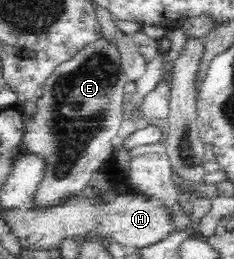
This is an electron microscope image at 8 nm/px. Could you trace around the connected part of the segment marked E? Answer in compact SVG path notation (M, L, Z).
M105 37L84 45L72 59L58 65L53 75L48 77L42 97L35 103L37 106L34 117L28 117L24 113L25 133L21 141L21 152L34 154L44 162L42 179L36 185L33 201L28 205L30 210L43 212L66 203L72 196L81 196L87 183L92 179L92 174L102 168L107 160L114 158L112 139L118 136L124 120L124 87L129 83L121 59L120 50Z

